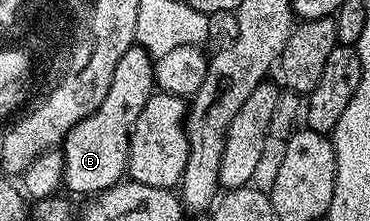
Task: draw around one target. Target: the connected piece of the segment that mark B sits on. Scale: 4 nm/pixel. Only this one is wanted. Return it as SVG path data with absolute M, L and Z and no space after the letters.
M132 45L125 57L117 61L117 69L113 69L113 81L109 85L109 93L105 93L105 101L101 101L85 121L78 123L61 144L63 182L68 192L94 197L127 175L131 130L137 125L141 109L145 109L155 90L153 56L145 48Z

